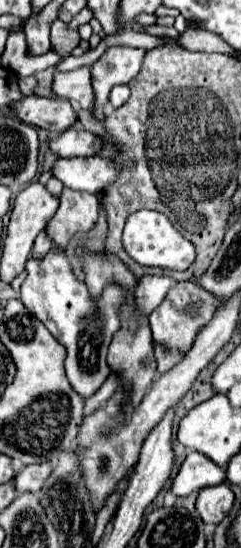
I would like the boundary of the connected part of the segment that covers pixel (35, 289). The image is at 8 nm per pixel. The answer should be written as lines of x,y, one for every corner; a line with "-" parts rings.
52,249
42,261
28,259
26,279
20,289
22,303
46,325
52,337
62,343
68,351
66,355
66,377
74,391
88,399
102,387
110,369
106,365
108,345
114,333
120,329
118,307
122,303
122,291
118,287
106,287
102,299
94,303
82,281
76,281
72,267
68,265
64,253

